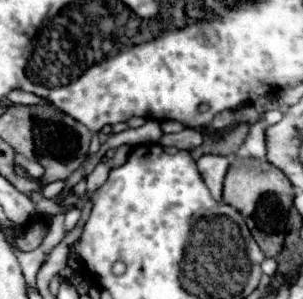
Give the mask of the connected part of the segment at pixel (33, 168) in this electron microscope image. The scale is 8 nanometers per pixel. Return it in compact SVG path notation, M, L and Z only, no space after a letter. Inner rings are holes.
M16 155L16 163L18 163L20 167L24 167L24 169L34 177L34 179L42 177L42 173L44 173L42 165L38 165L38 163L34 163L34 161L28 161L28 159L24 159L22 155Z

